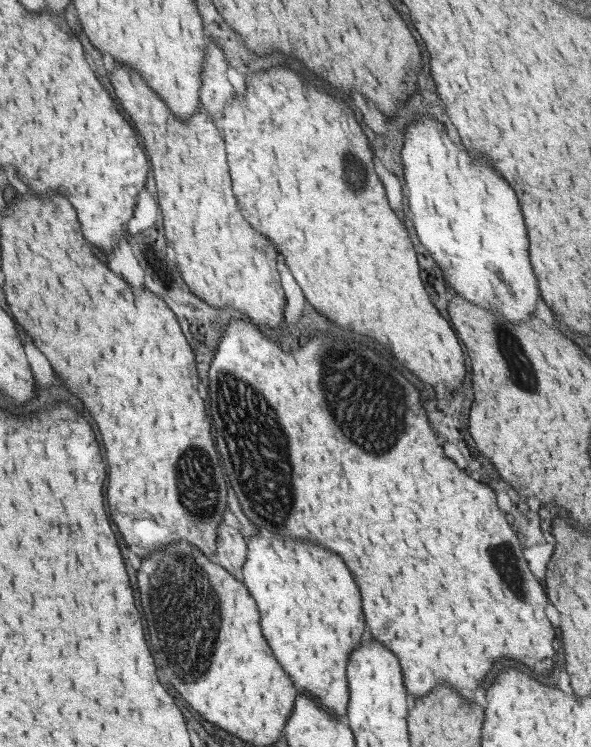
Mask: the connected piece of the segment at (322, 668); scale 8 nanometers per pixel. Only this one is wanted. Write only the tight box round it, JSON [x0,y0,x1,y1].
[242,536,364,721]

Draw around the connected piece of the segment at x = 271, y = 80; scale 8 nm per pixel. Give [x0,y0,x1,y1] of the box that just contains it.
[222,66,466,392]

